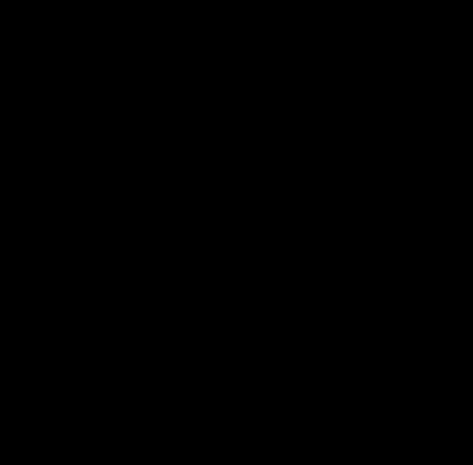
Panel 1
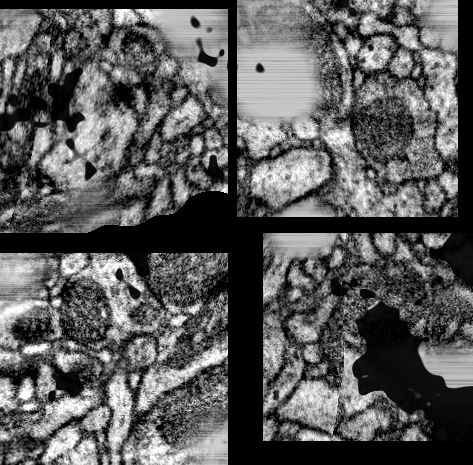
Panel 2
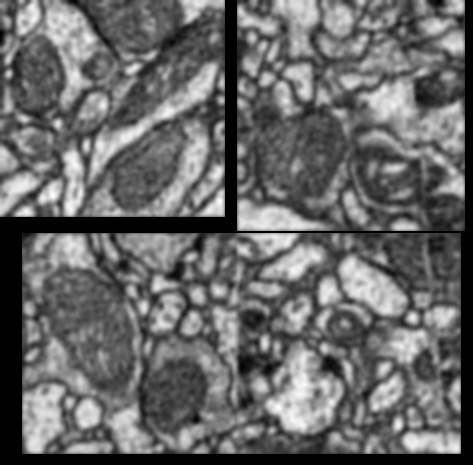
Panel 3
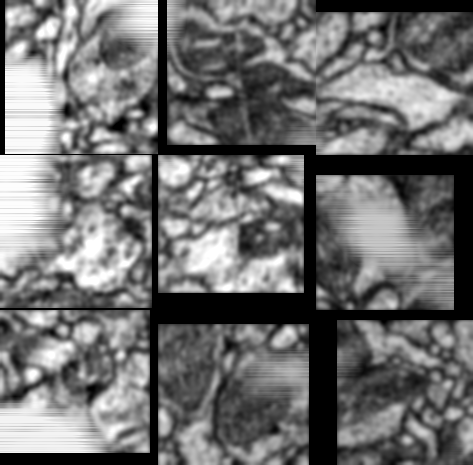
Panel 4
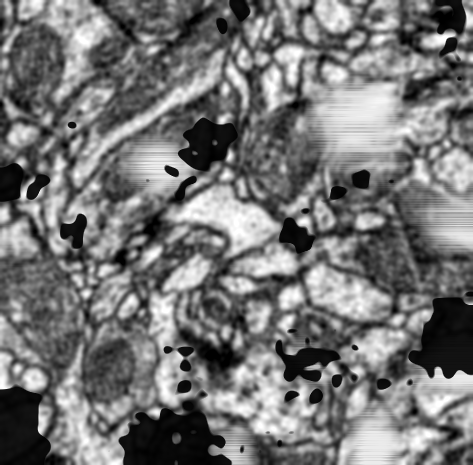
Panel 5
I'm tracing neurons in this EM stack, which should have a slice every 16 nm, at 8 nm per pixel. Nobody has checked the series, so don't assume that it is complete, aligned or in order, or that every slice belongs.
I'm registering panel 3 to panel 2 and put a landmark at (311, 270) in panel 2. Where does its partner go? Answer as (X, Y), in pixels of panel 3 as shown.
(243, 93)

